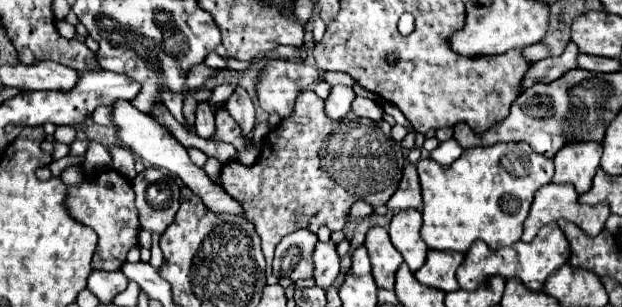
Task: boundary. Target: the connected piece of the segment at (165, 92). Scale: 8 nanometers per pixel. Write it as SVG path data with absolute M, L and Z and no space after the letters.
M164 87L159 89L159 93L163 104L168 108L174 118L181 123L187 131L193 131L193 129L191 129L191 125L187 123L187 119L185 119L185 115L183 115L182 112L184 96L177 93L171 93L169 89L165 89Z

